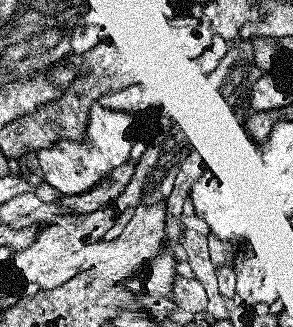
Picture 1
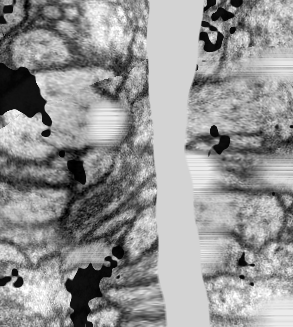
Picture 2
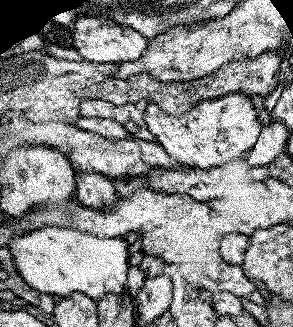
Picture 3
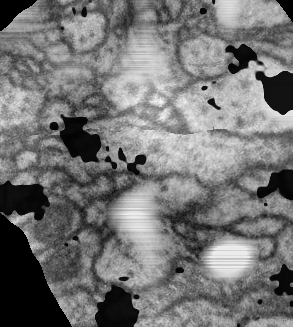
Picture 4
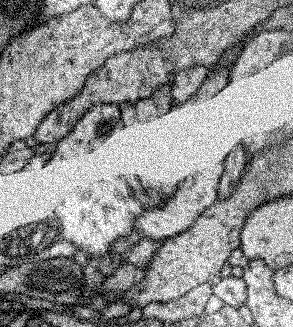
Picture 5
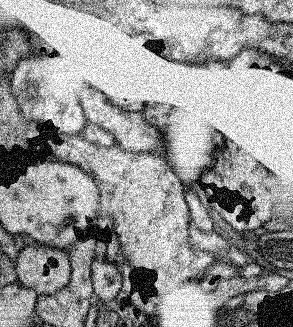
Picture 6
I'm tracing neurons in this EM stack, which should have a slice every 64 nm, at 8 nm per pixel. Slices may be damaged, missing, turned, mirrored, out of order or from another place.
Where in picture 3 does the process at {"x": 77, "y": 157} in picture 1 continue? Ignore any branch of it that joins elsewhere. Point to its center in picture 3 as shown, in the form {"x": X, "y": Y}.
{"x": 217, "y": 131}

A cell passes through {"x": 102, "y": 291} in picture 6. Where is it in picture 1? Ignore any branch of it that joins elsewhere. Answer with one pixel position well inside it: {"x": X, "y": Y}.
{"x": 226, "y": 282}

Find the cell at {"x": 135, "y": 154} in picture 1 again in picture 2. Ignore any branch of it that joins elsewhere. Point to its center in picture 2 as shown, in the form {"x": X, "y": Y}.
{"x": 110, "y": 224}

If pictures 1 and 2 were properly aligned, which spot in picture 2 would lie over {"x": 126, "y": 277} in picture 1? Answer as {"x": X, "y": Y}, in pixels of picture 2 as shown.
{"x": 231, "y": 81}

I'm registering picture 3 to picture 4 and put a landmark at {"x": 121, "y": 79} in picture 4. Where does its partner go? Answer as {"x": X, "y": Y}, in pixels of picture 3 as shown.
{"x": 154, "y": 306}

